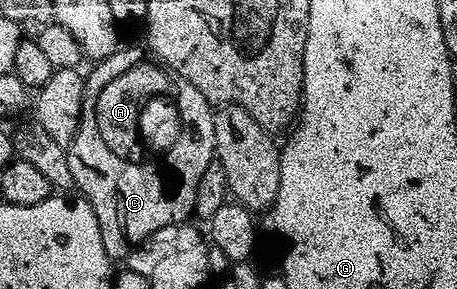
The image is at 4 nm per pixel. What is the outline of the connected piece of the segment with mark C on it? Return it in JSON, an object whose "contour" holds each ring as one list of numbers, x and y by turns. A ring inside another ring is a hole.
{"contour":[[185,81,181,84,181,100,182,111,184,117,179,121,179,128,181,128,181,165,179,164,161,164,156,168,153,162,147,162,142,168,129,168,129,164,121,164,121,160,117,160,117,156,109,156,109,152,105,152,105,144,101,144,101,136,97,136,97,128,93,128,93,108,89,108,89,104,93,104,93,100,83,100,81,107,81,121,77,127,75,138,67,145,69,154,69,165,71,166,71,174,73,175,73,183,76,191,84,199,88,200,90,206,95,210,95,218,99,222,99,230,101,231,101,241,107,250,107,254,115,262,121,262,128,257,131,248,139,247,142,242,146,240,151,234,155,234,155,230,163,230,163,226,171,226,172,224,180,224,188,221,193,216,193,207,195,206,195,186,199,186,199,178,203,178,203,170,207,170,207,166,215,158,217,147,215,146,215,122,213,121,213,113,215,111,214,105,207,102,207,98,203,98,203,94,199,94,199,90,195,90,195,86,191,86,191,82]]}

